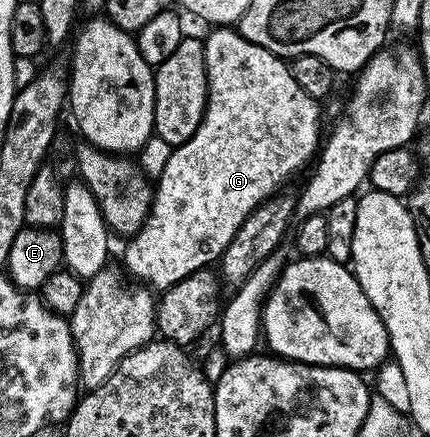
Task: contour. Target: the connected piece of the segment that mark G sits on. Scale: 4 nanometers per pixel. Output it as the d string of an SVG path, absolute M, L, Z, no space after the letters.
M218 26L211 32L214 33L208 38L205 37L204 40L206 49L207 98L206 110L202 115L202 121L200 121L196 132L186 142L171 151L164 170L156 177L154 201L150 204L150 213L146 215L146 221L142 224L141 230L133 233L132 238L127 239L130 241L127 242L126 253L122 256L123 262L126 263L127 269L125 268L125 271L131 277L134 275L135 278L133 277L133 279L135 281L141 282L154 290L170 288L176 282L191 276L193 272L203 271L207 266L213 265L215 261L222 257L228 242L232 242L236 230L240 230L244 218L248 218L248 214L252 214L252 210L256 210L265 200L275 195L281 189L278 187L281 184L288 183L306 163L309 165L315 159L316 153L320 148L320 137L323 135L322 112L318 109L321 108L319 101L313 100L311 96L304 94L304 90L300 90L300 86L296 86L296 78L292 78L290 65L283 57L276 56L274 53L256 46L256 42L248 42L248 38L241 36L233 27Z

